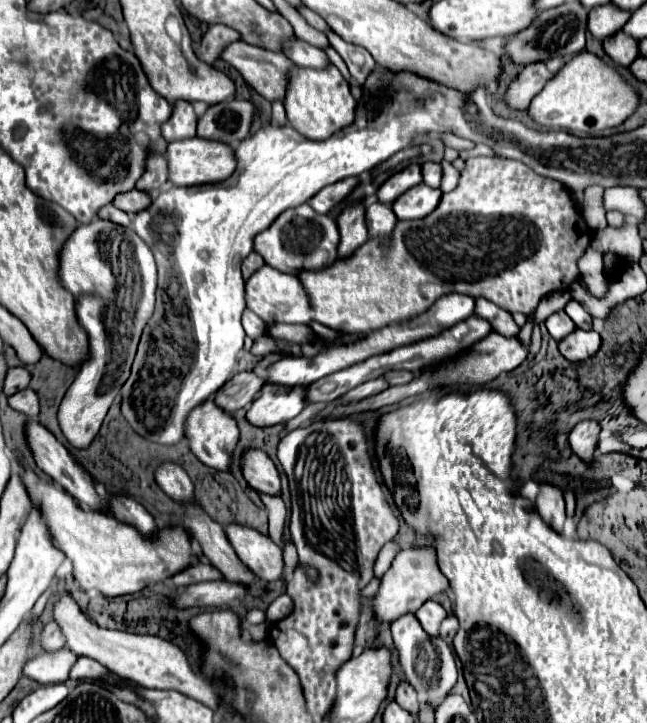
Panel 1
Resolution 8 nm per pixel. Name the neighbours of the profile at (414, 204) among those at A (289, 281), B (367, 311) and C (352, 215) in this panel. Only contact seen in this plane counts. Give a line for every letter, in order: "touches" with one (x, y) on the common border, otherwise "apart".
A: apart
B: touches (427, 215)
C: apart

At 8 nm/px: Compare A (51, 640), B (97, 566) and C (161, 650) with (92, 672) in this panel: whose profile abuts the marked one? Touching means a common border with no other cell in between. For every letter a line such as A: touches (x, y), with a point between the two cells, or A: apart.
A: apart
B: apart
C: touches (98, 662)

